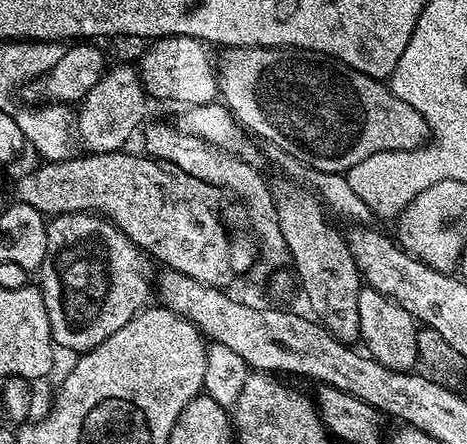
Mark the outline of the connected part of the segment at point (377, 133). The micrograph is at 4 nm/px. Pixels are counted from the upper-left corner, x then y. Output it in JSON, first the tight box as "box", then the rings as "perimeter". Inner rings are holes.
{"box":[216,46,431,174],"perimeter":[[[225,46],[217,56],[216,68],[218,71],[219,94],[223,104],[228,110],[238,118],[238,122],[247,129],[255,138],[263,142],[283,148],[289,154],[294,155],[295,159],[307,164],[308,167],[318,168],[322,172],[332,172],[345,174],[346,170],[351,169],[356,163],[369,161],[372,155],[380,151],[396,151],[397,149],[419,149],[431,140],[430,128],[414,107],[408,107],[395,95],[389,84],[383,83],[377,77],[369,77],[352,67],[348,67],[343,61],[337,61],[334,57],[328,57],[325,53],[316,53],[313,49],[265,49],[264,47],[245,47]]]}

